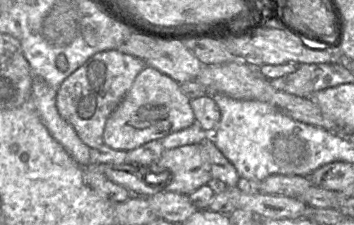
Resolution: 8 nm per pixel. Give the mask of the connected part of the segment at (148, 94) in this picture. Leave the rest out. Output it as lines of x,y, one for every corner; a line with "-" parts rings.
146,66
108,118
103,143
112,149
127,152
188,128
195,121
190,99
182,92
180,84
157,69

